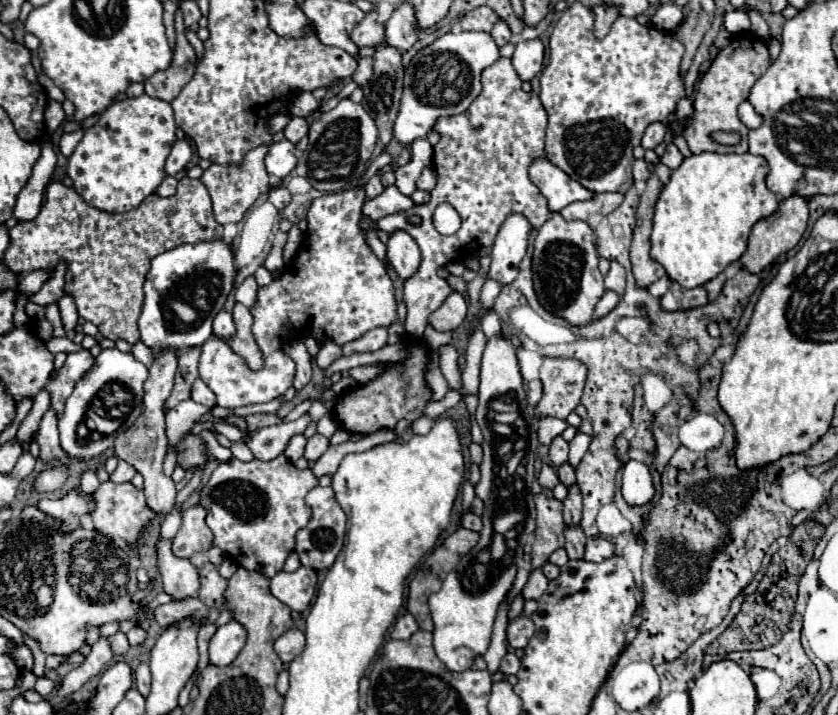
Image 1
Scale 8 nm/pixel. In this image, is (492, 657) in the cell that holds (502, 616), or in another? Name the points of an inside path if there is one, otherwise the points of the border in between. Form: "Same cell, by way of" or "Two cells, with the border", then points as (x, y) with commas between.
Same cell, by way of (499, 637)

